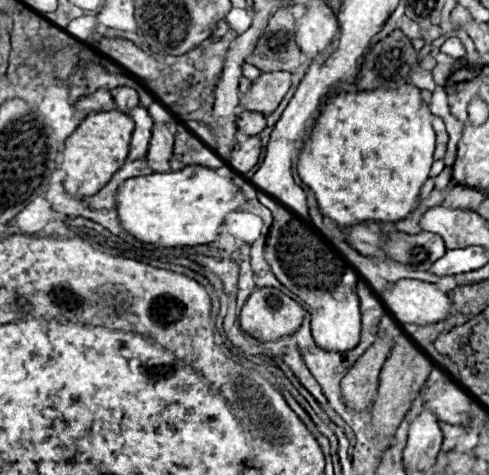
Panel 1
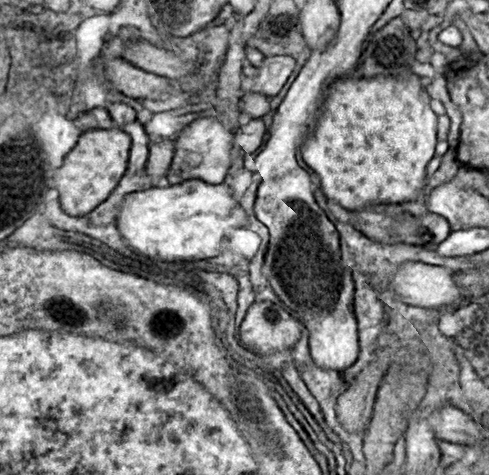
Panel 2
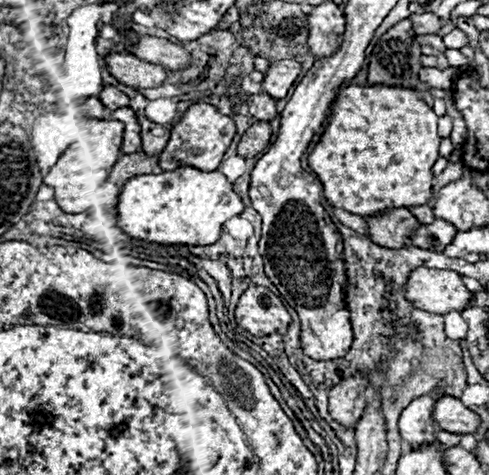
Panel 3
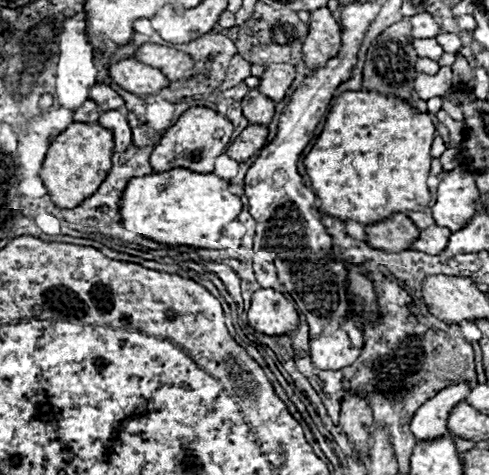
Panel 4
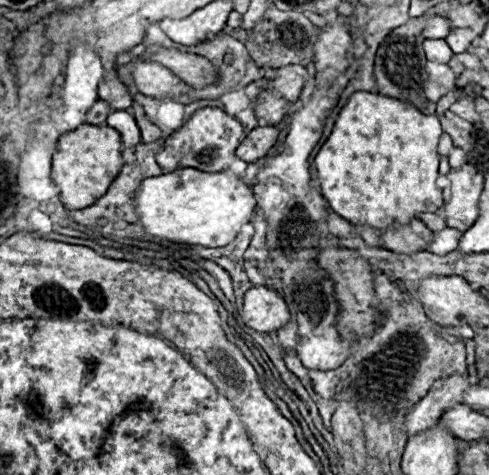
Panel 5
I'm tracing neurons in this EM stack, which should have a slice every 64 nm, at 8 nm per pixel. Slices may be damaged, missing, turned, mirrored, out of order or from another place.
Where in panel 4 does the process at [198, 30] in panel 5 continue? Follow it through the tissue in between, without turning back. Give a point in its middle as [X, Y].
[182, 27]

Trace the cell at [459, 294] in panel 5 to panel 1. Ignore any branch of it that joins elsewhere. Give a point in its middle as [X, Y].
[412, 301]

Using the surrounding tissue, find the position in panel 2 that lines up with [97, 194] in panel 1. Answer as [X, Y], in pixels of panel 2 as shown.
[95, 210]

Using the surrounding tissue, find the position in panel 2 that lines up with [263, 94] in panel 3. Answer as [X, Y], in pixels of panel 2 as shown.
[260, 90]

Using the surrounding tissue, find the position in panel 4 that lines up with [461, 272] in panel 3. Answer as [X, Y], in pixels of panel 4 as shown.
[472, 277]

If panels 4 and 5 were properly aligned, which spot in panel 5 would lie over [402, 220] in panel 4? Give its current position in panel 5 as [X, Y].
[411, 221]

